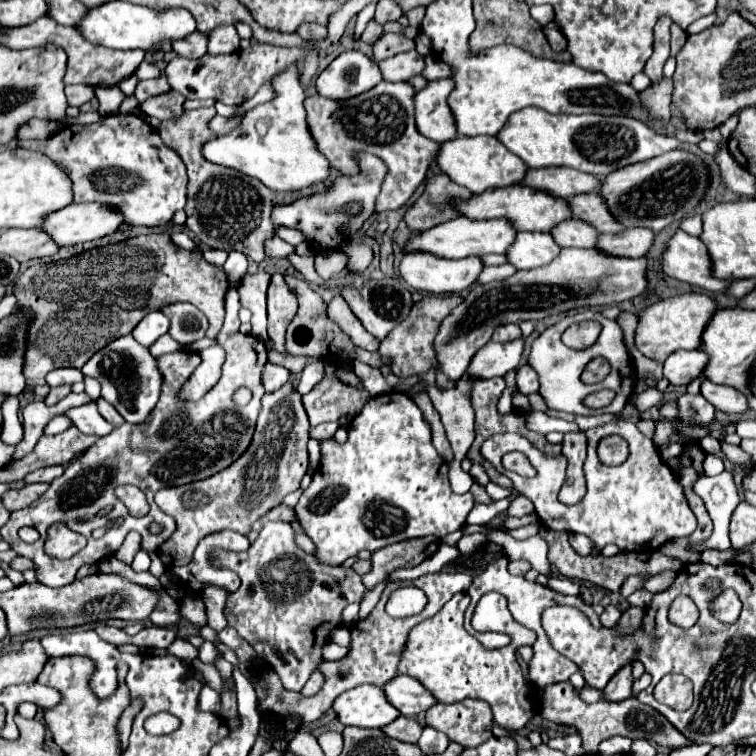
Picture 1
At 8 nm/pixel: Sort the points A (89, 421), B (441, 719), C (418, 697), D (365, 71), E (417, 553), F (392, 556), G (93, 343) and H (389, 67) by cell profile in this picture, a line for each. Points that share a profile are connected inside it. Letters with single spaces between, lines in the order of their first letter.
A
B
C
D
E F
G
H

